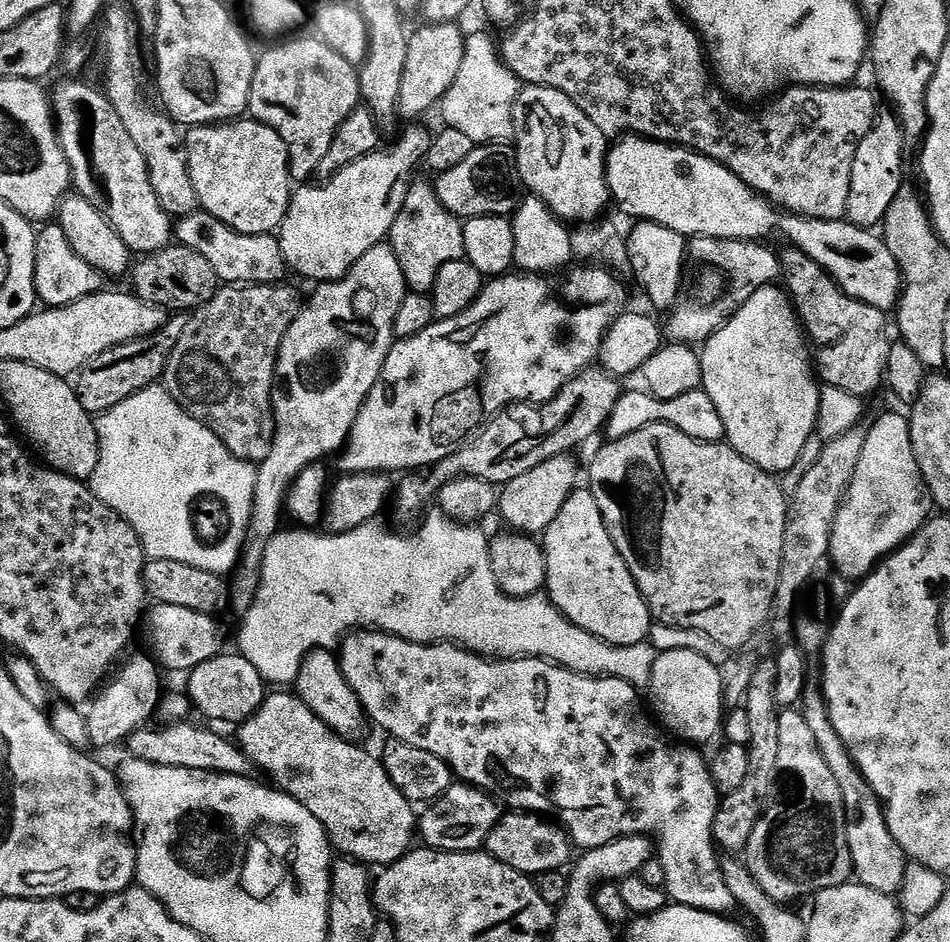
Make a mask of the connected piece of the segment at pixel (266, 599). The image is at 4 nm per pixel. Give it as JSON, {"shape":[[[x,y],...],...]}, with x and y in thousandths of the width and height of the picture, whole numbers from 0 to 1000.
{"shape":[[[455,542],[445,549],[442,566],[434,565],[431,569],[420,569],[401,554],[377,558],[377,563],[371,563],[368,567],[355,569],[332,569],[328,563],[292,565],[282,576],[269,631],[256,651],[252,695],[259,697],[263,707],[267,707],[283,727],[307,728],[327,692],[357,689],[368,669],[397,667],[437,684],[483,684],[494,692],[519,701],[577,701],[607,713],[609,718],[649,718],[672,732],[685,727],[693,695],[685,683],[647,688],[634,677],[604,665],[604,660],[597,658],[581,642],[576,632],[534,633],[524,618],[520,618],[514,587],[516,573],[513,568],[509,570],[508,559],[482,556],[466,544]]]}

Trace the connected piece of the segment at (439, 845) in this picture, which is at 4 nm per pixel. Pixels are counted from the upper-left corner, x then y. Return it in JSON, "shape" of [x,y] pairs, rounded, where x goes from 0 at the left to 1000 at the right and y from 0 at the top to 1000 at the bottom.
{"shape":[[[487,830],[477,831],[474,839],[469,839],[467,845],[462,845],[441,863],[440,887],[452,900],[460,900],[462,904],[499,904],[508,901],[514,895],[516,883],[520,881],[522,874],[526,872],[528,858],[525,852],[514,842],[505,837],[499,837]]]}

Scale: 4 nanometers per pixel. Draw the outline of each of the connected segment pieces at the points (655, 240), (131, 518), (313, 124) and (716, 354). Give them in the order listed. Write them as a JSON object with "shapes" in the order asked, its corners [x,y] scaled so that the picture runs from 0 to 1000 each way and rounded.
{"shapes":[[[[675,234],[664,240],[665,246],[663,242],[660,247],[664,292],[669,292],[675,308],[682,313],[688,326],[711,328],[722,301],[722,252],[683,234]]],[[[172,410],[152,412],[145,418],[133,423],[133,427],[120,431],[115,437],[104,438],[101,446],[101,460],[105,470],[105,485],[103,486],[103,499],[99,499],[95,511],[97,523],[113,539],[120,541],[128,551],[137,554],[137,558],[141,558],[152,581],[152,589],[156,594],[196,597],[196,601],[208,601],[208,605],[221,605],[231,611],[243,608],[252,600],[257,580],[261,576],[263,568],[261,559],[267,537],[267,512],[269,511],[271,494],[252,488],[246,482],[242,482],[242,478],[238,478],[234,468],[216,450],[208,448],[200,439],[196,439],[196,435],[192,435],[192,431],[187,431],[187,427],[183,427],[177,413]]],[[[327,41],[307,42],[273,56],[261,109],[264,126],[284,134],[301,151],[303,176],[312,193],[324,193],[334,186],[335,172],[343,168],[356,134],[381,110],[376,69],[347,53],[341,42]]],[[[821,304],[798,308],[748,359],[741,362],[736,379],[739,414],[747,427],[752,427],[756,444],[760,444],[768,475],[804,501],[822,503],[832,500],[860,458],[864,411],[857,394],[857,378],[833,313]]]]}

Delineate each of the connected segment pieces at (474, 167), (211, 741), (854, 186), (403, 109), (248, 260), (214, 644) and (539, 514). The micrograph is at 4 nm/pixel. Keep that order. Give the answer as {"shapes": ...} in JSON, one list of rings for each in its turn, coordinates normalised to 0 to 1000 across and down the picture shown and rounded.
{"shapes":[[[[509,152],[498,156],[495,168],[478,180],[469,180],[458,188],[459,208],[480,229],[533,229],[547,220],[549,196],[547,182],[543,175],[542,156],[534,152]]],[[[203,766],[177,769],[173,773],[153,771],[137,779],[133,787],[134,801],[140,807],[158,809],[166,813],[179,815],[195,815],[201,820],[214,820],[228,824],[260,824],[264,825],[267,812],[253,795],[252,789],[239,786],[219,773],[209,773]]],[[[927,118],[923,122],[922,132],[916,138],[916,142],[912,142],[912,146],[905,152],[895,189],[895,214],[891,232],[895,238],[915,244],[929,239],[937,219],[941,219],[945,206],[953,199],[952,153],[954,154],[954,145],[946,126],[938,118],[935,119]]],[[[483,24],[478,25],[454,25],[445,28],[439,34],[435,33],[429,40],[427,53],[427,79],[423,79],[423,96],[419,96],[419,123],[425,130],[438,130],[441,123],[446,123],[455,114],[457,116],[464,109],[467,101],[474,96],[475,89],[482,81],[486,71],[489,32],[484,31]]],[[[214,223],[188,230],[183,251],[193,262],[213,270],[213,274],[225,282],[228,298],[240,304],[291,304],[301,290],[297,261],[289,249],[264,251],[247,246]]],[[[160,641],[151,659],[149,671],[156,674],[156,679],[160,683],[159,695],[169,710],[177,712],[178,709],[181,713],[197,715],[203,709],[213,707],[213,703],[221,703],[221,699],[231,696],[237,691],[236,671],[232,668],[232,660],[228,655],[208,652],[208,648]]],[[[602,482],[584,484],[571,495],[562,495],[554,503],[545,503],[537,513],[529,515],[524,522],[524,548],[532,552],[538,564],[546,565],[561,571],[567,570],[577,559],[592,537],[596,537],[596,529],[605,522],[608,517],[608,508],[613,505],[613,497],[607,485]]]]}

